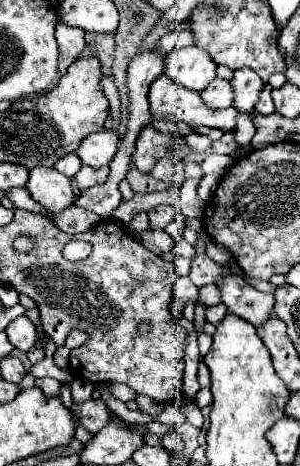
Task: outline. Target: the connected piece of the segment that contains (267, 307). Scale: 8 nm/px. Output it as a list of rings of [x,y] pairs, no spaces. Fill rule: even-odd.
[[[229,275],[215,281],[221,301],[227,305],[229,313],[239,315],[241,319],[253,323],[259,327],[269,319],[269,313],[273,309],[273,293],[261,293],[255,287],[251,287],[243,277]]]

